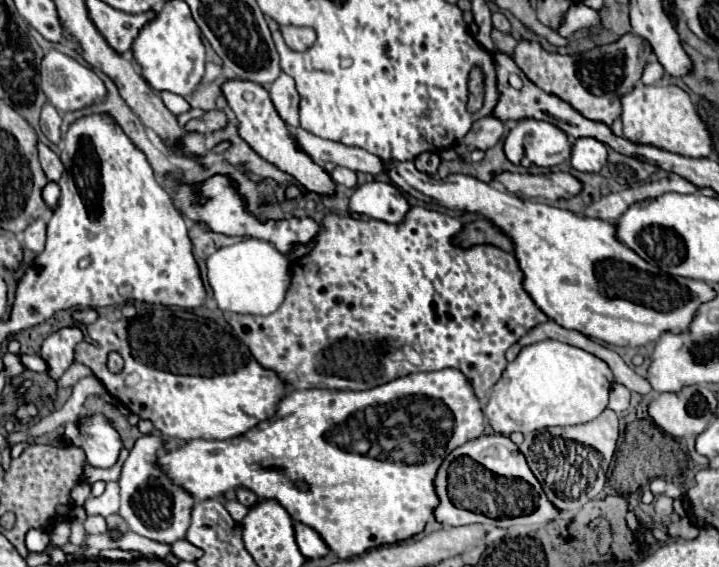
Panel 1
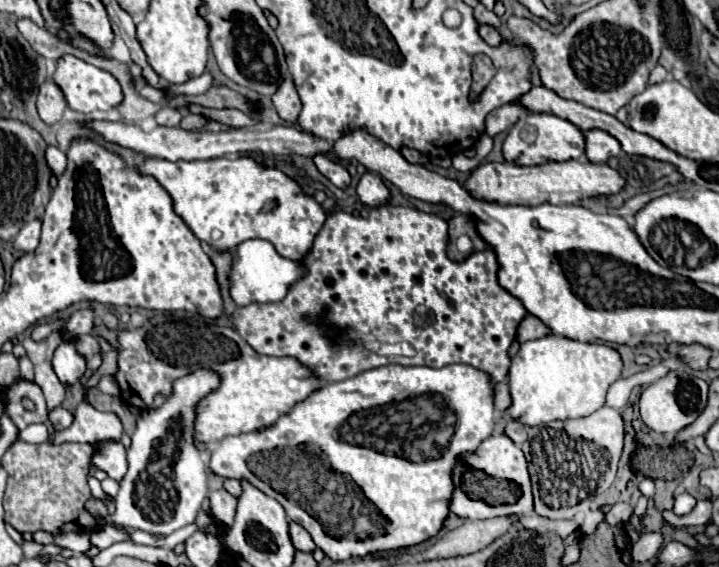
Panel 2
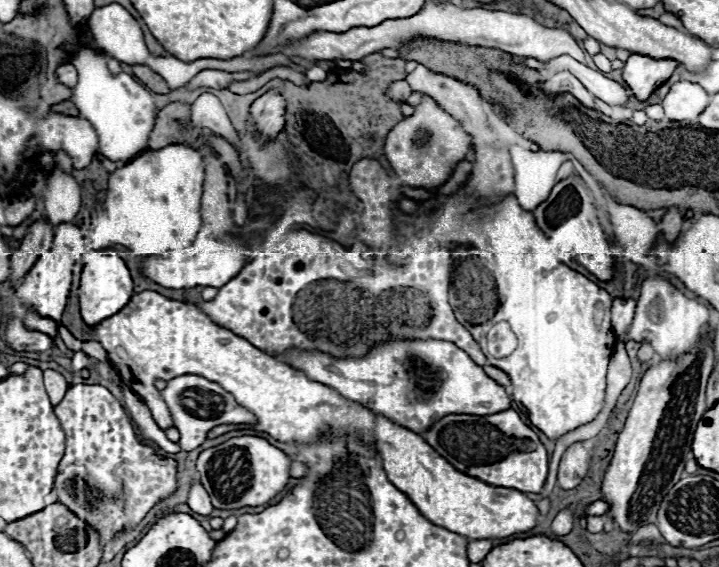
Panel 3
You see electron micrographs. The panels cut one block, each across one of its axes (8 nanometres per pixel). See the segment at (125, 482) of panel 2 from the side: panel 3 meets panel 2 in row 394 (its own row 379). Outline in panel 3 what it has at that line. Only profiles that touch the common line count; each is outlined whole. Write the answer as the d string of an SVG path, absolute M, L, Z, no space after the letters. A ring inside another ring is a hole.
M194 374L176 376L166 382L166 388L160 394L164 402L168 404L168 410L174 418L174 426L180 430L178 444L186 452L198 448L206 440L208 430L218 424L248 424L256 420L246 408L238 406L226 390L222 390L216 382L210 382L202 376L194 376Z

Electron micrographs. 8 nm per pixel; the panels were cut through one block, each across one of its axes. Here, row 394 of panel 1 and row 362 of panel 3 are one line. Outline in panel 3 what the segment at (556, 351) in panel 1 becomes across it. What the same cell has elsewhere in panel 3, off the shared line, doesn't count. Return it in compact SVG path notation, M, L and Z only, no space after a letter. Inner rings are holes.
M464 184L444 202L436 204L430 212L430 230L442 234L446 248L454 256L454 274L452 290L454 290L454 314L456 320L468 328L474 340L480 344L488 362L500 370L504 370L514 386L512 398L518 402L520 410L530 418L532 426L542 430L548 438L556 440L562 434L588 424L596 418L604 404L606 390L606 368L608 360L614 352L616 336L610 328L610 294L598 284L590 282L580 272L562 264L548 248L548 238L536 226L534 214L524 210L516 196L504 196L504 200L496 200L492 204L492 212L476 212L480 204L464 192ZM508 322L510 330L518 338L518 346L504 358L494 358L488 354L488 332L500 324Z

